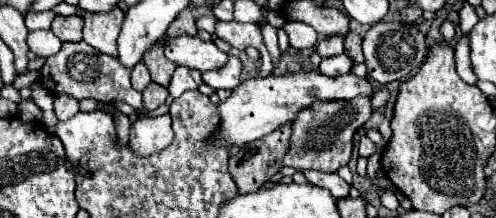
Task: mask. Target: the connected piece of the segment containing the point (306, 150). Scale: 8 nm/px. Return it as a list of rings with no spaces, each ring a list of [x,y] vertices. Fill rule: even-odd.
[[[354,97],[350,101],[316,101],[312,107],[298,113],[296,121],[292,123],[292,137],[290,149],[284,155],[282,163],[294,167],[296,171],[316,169],[334,173],[340,167],[348,165],[352,153],[352,139],[354,133],[370,119],[372,115],[372,97]]]

